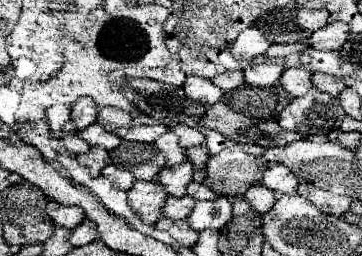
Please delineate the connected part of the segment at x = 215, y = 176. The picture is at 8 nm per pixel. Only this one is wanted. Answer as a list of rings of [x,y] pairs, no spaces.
[[[235,147],[223,149],[221,153],[209,157],[205,171],[205,185],[213,189],[219,197],[243,195],[253,183],[259,183],[267,163],[261,157],[247,155]]]

